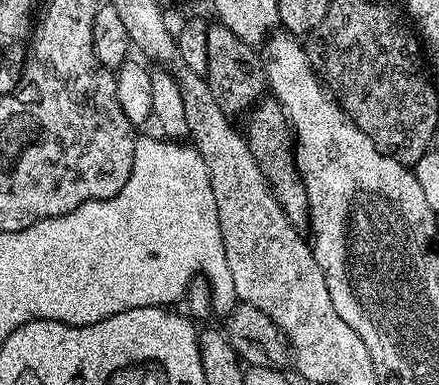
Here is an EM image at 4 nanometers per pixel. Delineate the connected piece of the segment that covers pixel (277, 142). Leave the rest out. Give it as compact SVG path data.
M272 97L260 100L248 112L249 131L247 138L251 153L255 153L255 161L259 161L259 169L263 169L265 178L273 188L273 196L279 201L283 213L287 213L287 221L302 233L309 231L309 202L307 201L307 189L301 180L301 171L297 167L295 154L295 136L289 125L289 116L281 102Z

